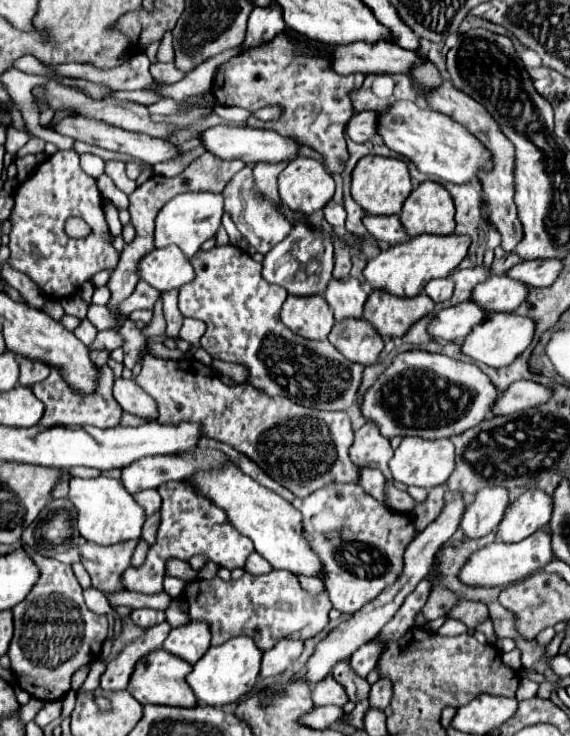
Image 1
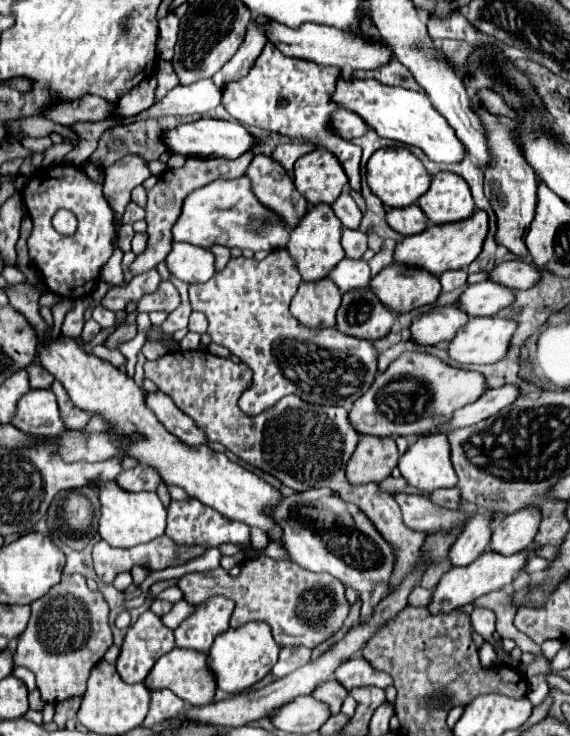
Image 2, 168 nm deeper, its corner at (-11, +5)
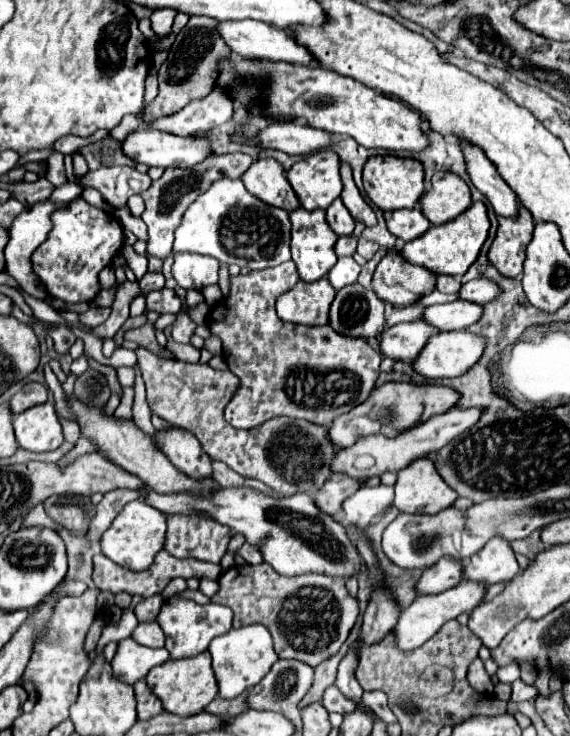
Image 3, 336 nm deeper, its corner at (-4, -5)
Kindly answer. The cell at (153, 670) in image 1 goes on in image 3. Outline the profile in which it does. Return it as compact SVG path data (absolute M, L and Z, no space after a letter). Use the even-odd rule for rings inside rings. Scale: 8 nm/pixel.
M201 652L195 658L181 658L181 660L167 660L161 666L155 666L147 674L147 686L153 694L157 694L163 700L163 708L179 714L179 716L191 716L205 710L205 706L217 696L217 682L211 668L211 656L209 652Z

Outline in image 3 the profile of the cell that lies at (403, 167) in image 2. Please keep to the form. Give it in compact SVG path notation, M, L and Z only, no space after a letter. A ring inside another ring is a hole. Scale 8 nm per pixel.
M371 156L363 168L363 186L369 200L381 210L401 210L401 208L415 208L419 196L423 194L423 166L419 160L413 158L399 158L399 156Z

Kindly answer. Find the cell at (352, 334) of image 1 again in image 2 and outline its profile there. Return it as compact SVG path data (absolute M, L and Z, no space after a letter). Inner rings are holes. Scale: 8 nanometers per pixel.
M364 286L364 290L348 290L342 296L336 328L348 336L378 340L390 332L394 322L396 314L382 306L370 286Z

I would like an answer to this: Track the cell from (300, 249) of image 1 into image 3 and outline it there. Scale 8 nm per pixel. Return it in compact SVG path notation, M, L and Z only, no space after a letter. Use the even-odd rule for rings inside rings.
M299 208L289 214L291 220L291 254L293 262L297 264L297 272L303 282L317 282L335 266L337 256L333 252L333 246L337 242L337 234L331 230L331 226L325 222L325 210L305 210Z

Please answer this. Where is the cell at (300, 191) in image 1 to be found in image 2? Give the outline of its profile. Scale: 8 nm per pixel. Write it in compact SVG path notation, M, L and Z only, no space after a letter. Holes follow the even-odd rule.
M316 148L294 164L296 188L310 204L332 204L342 188L348 184L348 176L338 158L324 148Z

